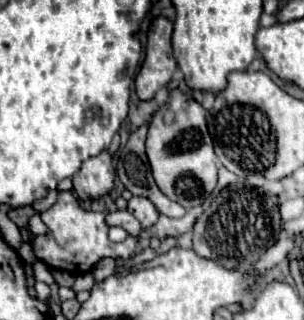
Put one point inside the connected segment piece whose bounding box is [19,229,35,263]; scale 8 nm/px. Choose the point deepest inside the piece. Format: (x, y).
(26, 252)

